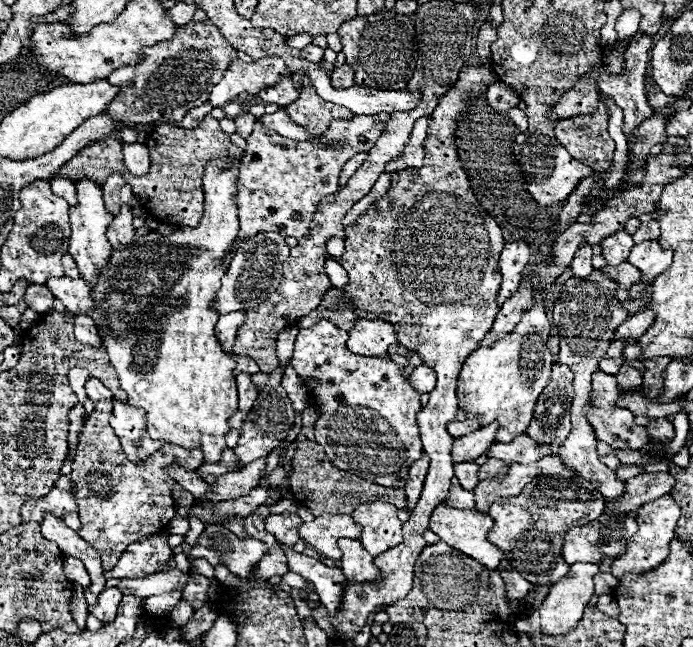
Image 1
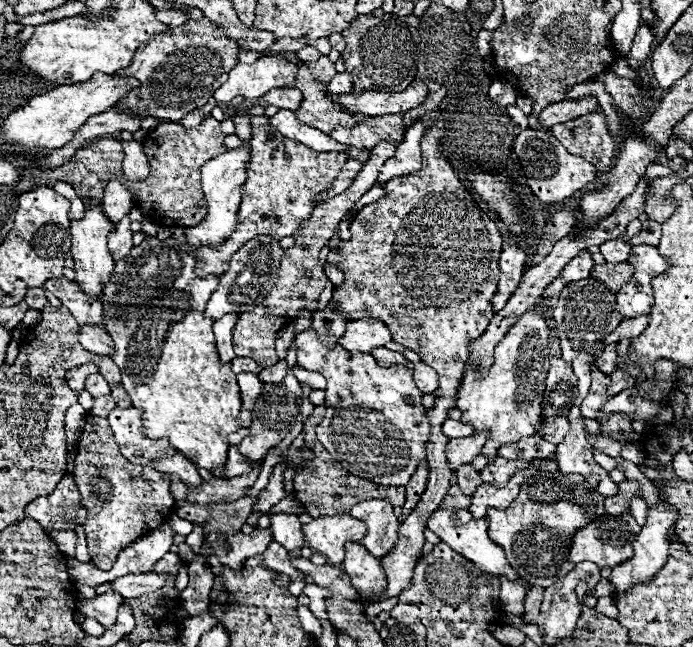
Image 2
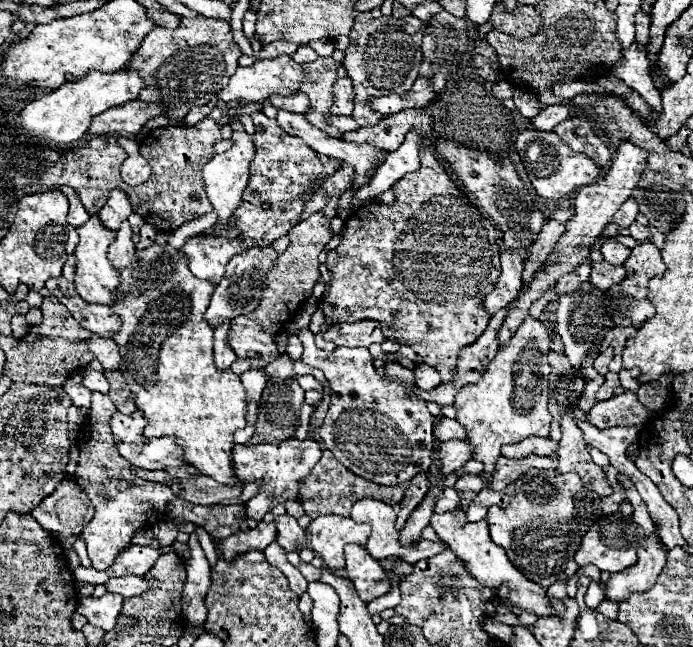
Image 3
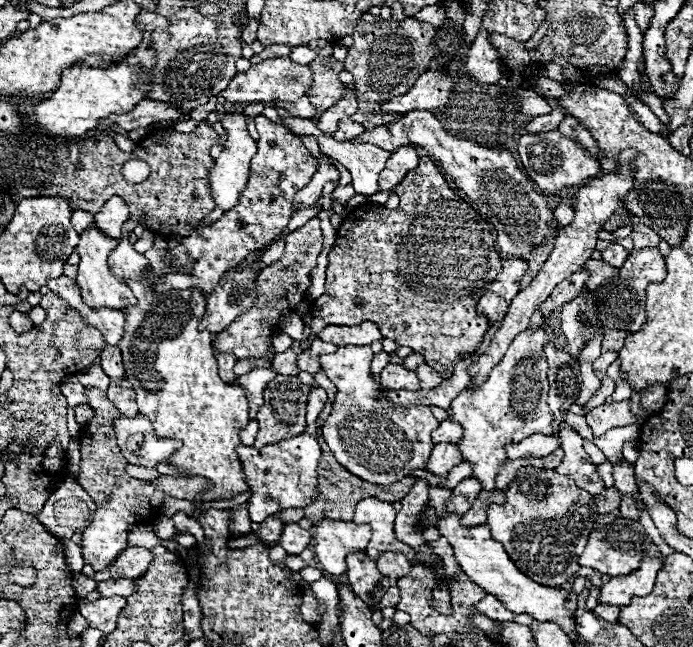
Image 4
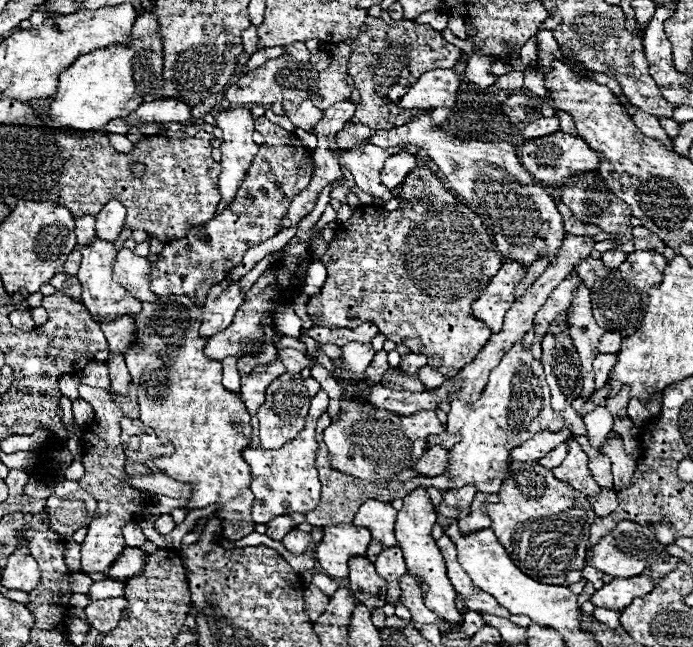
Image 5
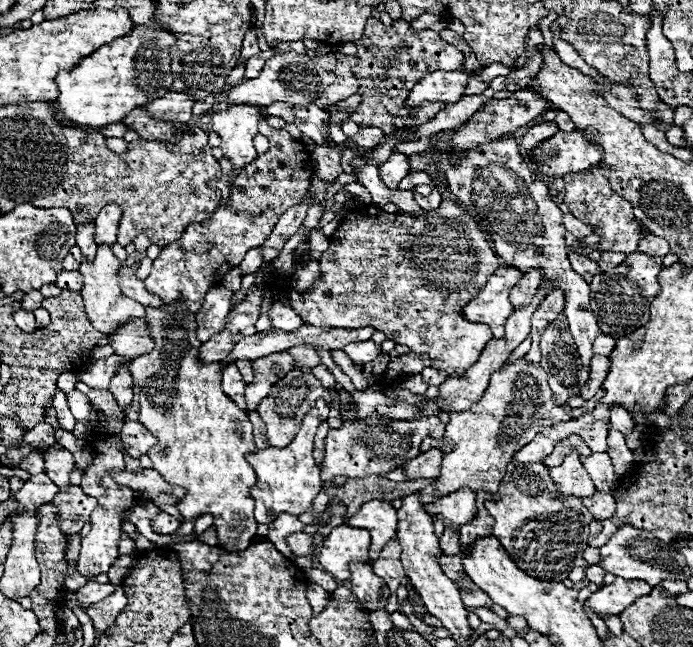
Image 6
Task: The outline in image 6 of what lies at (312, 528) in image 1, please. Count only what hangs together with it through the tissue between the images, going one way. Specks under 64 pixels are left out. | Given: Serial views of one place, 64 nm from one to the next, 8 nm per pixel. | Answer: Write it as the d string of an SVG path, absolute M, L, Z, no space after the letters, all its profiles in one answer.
M336 526L320 548L320 564L336 580L350 580L350 562L370 562L370 544L368 530Z

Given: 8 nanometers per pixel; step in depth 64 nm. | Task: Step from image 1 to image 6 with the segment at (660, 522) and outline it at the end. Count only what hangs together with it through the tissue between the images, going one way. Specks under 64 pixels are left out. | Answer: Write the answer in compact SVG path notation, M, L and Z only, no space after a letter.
M616 578L612 584L602 586L598 592L594 592L584 604L600 618L620 616L628 606L636 602L636 598L646 596L648 592L652 592L652 586L642 580Z

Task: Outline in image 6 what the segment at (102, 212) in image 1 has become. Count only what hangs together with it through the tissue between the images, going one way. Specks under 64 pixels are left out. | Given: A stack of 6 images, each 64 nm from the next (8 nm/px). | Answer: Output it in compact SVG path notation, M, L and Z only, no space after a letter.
M102 244L98 246L98 254L94 262L82 262L80 272L84 276L84 288L82 288L82 298L86 304L86 316L92 320L92 326L102 332L102 334L112 334L120 324L128 324L136 318L146 316L146 308L142 304L136 304L134 300L126 298L120 288L118 288L118 272L120 272L122 262L112 254L110 246Z

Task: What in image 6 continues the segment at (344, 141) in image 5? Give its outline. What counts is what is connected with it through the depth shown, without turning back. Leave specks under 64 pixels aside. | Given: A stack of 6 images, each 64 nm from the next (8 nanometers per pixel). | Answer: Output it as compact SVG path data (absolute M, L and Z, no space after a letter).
M360 128L358 134L352 136L352 140L354 140L364 152L368 152L368 150L372 150L372 148L376 148L376 146L380 144L382 136L384 136L384 132L380 132L380 128Z

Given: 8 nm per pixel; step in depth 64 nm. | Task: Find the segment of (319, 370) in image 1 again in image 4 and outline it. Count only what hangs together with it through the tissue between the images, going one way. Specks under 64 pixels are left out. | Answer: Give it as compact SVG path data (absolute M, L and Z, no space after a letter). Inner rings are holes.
M294 312L284 316L284 320L280 320L279 327L282 332L286 332L293 340L311 344L310 335L305 333L302 319L300 316L296 316ZM340 346L334 354L322 354L320 364L336 384L338 396L332 414L322 426L322 438L330 446L336 462L354 476L370 484L394 484L412 470L424 468L432 452L430 434L440 426L428 406L394 408L382 400L380 382L370 372L374 352L360 346Z

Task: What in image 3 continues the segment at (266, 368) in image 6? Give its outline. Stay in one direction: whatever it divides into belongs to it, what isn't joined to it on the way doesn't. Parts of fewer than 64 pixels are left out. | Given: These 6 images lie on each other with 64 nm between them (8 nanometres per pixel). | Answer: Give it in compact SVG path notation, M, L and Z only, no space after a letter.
M248 370L244 374L240 374L240 380L244 384L246 390L246 402L248 402L248 414L246 414L246 422L254 424L256 416L258 416L258 406L260 406L260 396L262 390L266 388L268 376L264 370Z

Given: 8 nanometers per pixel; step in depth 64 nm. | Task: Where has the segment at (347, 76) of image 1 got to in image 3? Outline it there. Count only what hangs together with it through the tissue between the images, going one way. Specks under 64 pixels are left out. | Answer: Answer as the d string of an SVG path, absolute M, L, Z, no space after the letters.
M338 78L334 84L334 104L330 116L350 116L354 110L354 90L350 78Z

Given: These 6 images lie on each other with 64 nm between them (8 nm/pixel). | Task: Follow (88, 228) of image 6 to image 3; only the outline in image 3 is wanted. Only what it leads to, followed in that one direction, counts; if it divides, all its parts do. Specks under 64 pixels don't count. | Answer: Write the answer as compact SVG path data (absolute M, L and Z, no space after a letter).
M60 188L66 196L68 196L68 200L70 200L70 212L68 212L68 222L72 224L72 226L78 226L78 224L84 224L84 220L88 220L88 212L84 210L84 206L80 204L80 198L72 192L72 188Z

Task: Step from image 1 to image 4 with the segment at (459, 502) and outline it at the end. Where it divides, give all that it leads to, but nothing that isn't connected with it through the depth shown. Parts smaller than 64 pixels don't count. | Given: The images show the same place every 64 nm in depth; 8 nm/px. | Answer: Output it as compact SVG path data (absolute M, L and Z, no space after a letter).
M430 488L430 506L437 514L446 512L446 502L451 499L451 490L446 488Z

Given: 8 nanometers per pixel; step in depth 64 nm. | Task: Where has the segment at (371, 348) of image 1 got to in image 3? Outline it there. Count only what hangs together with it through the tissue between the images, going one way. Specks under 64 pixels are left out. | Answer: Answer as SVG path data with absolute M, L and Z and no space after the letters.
M362 320L354 324L338 324L324 332L324 340L334 342L338 346L370 346L370 344L382 344L386 342L382 328L376 320Z

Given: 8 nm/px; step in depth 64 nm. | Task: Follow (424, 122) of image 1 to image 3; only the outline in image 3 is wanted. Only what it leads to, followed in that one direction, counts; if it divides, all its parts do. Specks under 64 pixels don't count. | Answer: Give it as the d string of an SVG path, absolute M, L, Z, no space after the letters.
M408 132L404 144L396 152L390 152L386 156L386 162L382 164L382 168L376 170L374 180L370 182L370 186L366 186L364 190L360 190L354 196L351 204L356 205L362 202L362 200L368 200L368 198L376 196L376 194L382 194L386 190L390 190L390 186L396 184L404 174L416 172L420 168L418 142L420 142L418 134L416 132Z

